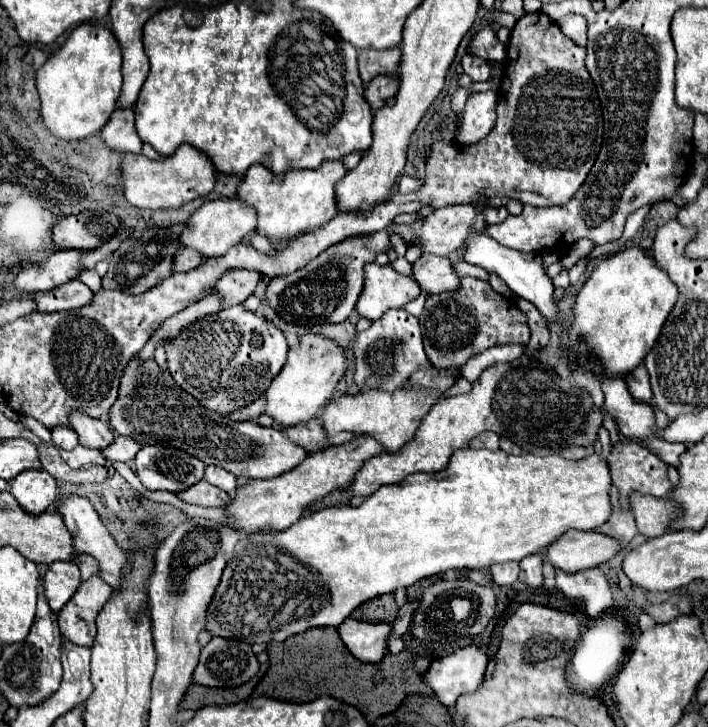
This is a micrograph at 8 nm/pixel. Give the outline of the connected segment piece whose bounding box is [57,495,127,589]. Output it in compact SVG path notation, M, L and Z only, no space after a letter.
M63 495L59 497L59 509L57 509L63 519L65 519L65 525L67 529L71 531L73 535L73 545L77 549L77 553L87 553L87 555L93 555L99 563L99 569L101 569L101 579L107 581L113 589L119 589L119 573L123 569L123 565L127 563L127 555L123 553L123 549L115 543L113 535L109 533L109 529L103 525L103 521L99 519L97 511L93 509L93 505L89 503L87 497L81 497L81 495Z

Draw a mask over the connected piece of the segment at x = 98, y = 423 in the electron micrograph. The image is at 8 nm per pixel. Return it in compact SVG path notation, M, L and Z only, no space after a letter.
M81 411L69 413L69 427L79 435L79 445L83 447L105 449L109 443L113 443L113 433L107 423L101 419L87 417Z

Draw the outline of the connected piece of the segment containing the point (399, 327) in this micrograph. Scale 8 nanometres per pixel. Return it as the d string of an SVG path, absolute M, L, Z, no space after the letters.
M389 309L381 319L373 321L371 327L363 333L357 333L351 341L353 357L355 357L355 383L359 391L369 389L383 389L387 393L393 393L397 389L403 389L417 369L433 369L431 361L425 355L423 339L419 321L407 313L405 309Z

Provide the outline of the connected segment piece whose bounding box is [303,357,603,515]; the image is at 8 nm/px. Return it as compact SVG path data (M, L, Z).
M521 357L511 363L499 363L481 373L473 389L465 395L439 399L421 419L415 437L395 453L381 453L363 463L353 481L329 493L323 501L309 505L303 515L321 511L323 507L345 505L353 497L369 497L381 485L397 485L413 473L439 473L447 469L453 451L463 449L481 431L495 431L515 441L523 451L533 455L553 455L569 445L589 445L597 441L603 413L593 409L587 389L561 379L551 367L541 365L535 357Z

